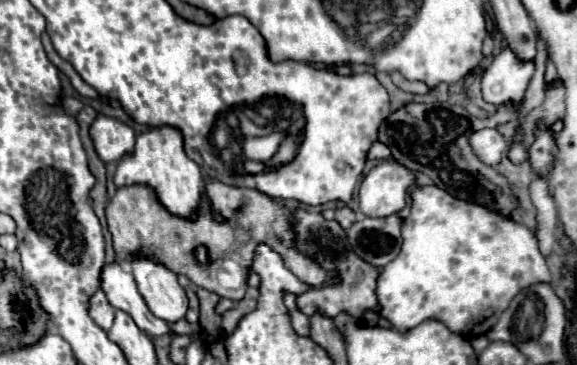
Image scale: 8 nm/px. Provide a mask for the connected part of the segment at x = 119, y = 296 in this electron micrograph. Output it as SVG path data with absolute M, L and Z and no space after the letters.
M110 262L106 266L102 266L102 282L100 282L100 288L104 290L108 302L118 308L118 310L124 310L128 312L136 326L140 330L144 330L146 334L150 336L162 336L170 330L170 326L156 318L144 298L140 296L138 288L136 288L136 282L134 282L134 276L130 270L126 270L122 264L118 262Z

